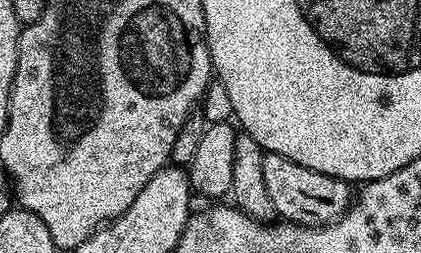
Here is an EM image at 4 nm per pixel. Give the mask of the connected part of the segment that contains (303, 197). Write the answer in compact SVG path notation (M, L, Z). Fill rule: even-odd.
M275 152L266 153L264 158L264 183L275 213L283 221L294 224L319 228L322 224L339 220L352 203L352 188L347 181L308 170L308 166L300 166L300 162L292 162Z

